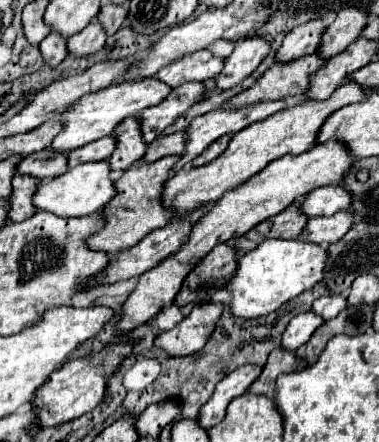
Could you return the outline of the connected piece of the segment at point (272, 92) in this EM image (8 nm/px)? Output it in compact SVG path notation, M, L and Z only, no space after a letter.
M308 54L296 58L294 62L276 62L266 70L266 74L248 90L234 96L228 102L228 108L240 108L248 104L256 104L260 100L274 98L290 98L300 100L310 88L310 74L316 74L328 60L316 54Z

